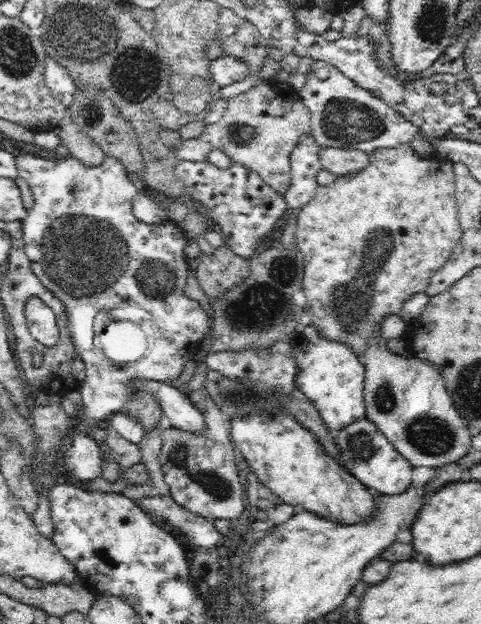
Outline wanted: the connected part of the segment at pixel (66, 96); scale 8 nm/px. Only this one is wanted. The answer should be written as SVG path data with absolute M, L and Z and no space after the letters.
M46 56L45 70L43 71L46 87L57 100L60 100L67 108L74 99L76 85L64 65L59 64L50 56Z

